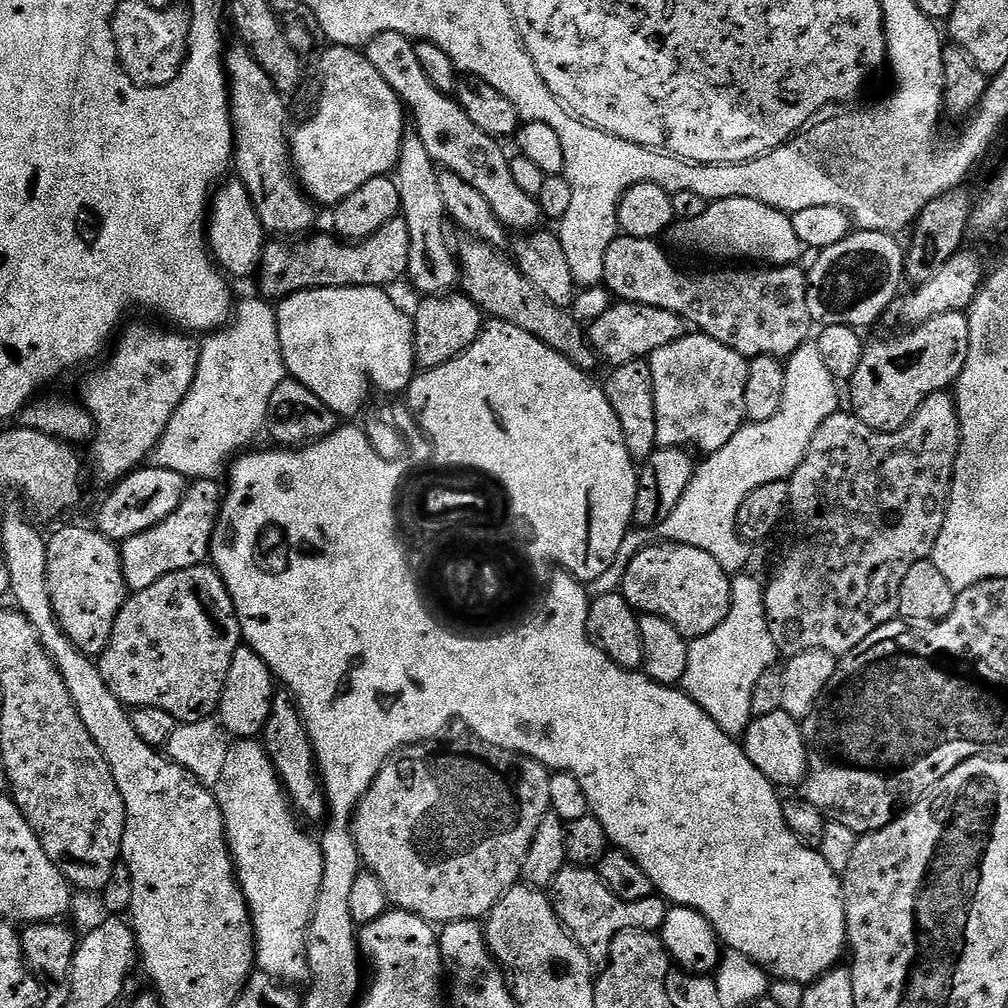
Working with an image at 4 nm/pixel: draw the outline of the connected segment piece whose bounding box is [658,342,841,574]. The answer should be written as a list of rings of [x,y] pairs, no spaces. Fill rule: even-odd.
[[[814,342],[798,346],[798,350],[787,357],[784,369],[786,390],[782,393],[778,414],[766,422],[745,423],[722,450],[711,453],[705,464],[697,463],[690,486],[686,486],[682,498],[678,498],[678,506],[674,506],[674,514],[666,517],[658,529],[665,541],[706,550],[729,574],[743,573],[753,552],[736,534],[738,506],[746,502],[746,494],[758,490],[758,486],[766,486],[766,482],[791,478],[802,458],[806,458],[818,426],[841,407],[840,392],[836,389],[838,381],[826,370]]]

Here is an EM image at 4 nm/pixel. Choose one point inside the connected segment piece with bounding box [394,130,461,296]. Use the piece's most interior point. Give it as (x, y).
(433, 268)

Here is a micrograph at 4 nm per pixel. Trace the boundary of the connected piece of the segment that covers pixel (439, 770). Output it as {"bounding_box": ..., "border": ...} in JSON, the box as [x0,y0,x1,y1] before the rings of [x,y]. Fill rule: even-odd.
{"bounding_box":[352,722,550,926],"border":[[[456,722],[435,740],[425,740],[422,744],[409,744],[394,753],[382,766],[378,778],[366,790],[352,817],[352,840],[360,855],[360,863],[367,871],[372,872],[382,882],[382,890],[386,890],[388,903],[393,909],[418,914],[418,918],[428,921],[433,926],[453,924],[459,920],[483,921],[492,907],[522,880],[522,862],[526,862],[526,854],[530,850],[530,842],[534,842],[534,834],[542,822],[542,818],[550,812],[550,772],[543,764],[532,760],[529,756],[519,756],[517,752],[502,750],[498,746],[490,746],[482,738],[478,738]]]}

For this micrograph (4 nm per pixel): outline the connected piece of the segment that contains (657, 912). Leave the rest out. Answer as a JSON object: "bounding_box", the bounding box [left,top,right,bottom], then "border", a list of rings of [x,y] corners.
{"bounding_box":[550,866,669,966],"border":[[[566,866],[554,878],[550,889],[552,909],[560,919],[572,940],[590,958],[593,966],[603,966],[608,962],[614,938],[623,932],[639,930],[655,933],[664,924],[669,903],[659,894],[642,898],[638,902],[622,902],[602,882],[602,878],[591,868]]]}

